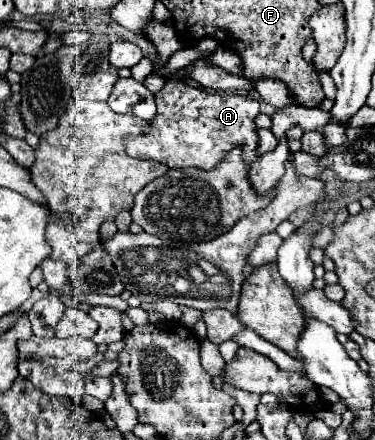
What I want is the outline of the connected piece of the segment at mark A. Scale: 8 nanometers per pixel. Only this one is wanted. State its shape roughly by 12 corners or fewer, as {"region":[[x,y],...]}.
{"region":[[166,77],[130,157],[212,169],[260,157],[256,99]]}

